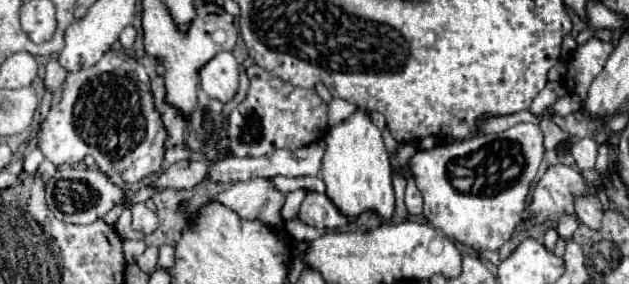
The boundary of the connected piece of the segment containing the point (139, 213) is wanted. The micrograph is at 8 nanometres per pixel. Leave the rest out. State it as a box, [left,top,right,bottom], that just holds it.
[130,203,158,235]

